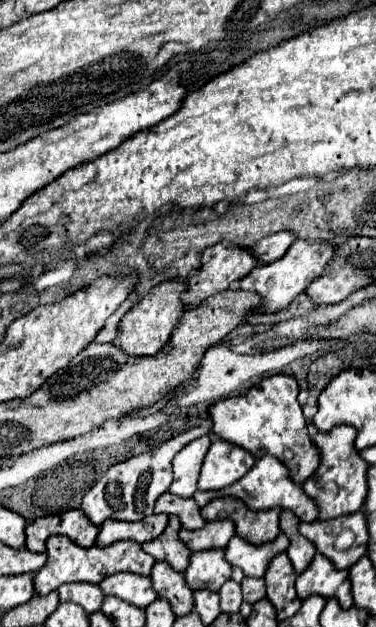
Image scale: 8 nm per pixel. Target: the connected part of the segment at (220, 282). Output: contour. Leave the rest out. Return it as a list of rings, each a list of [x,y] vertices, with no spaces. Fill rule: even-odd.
[[[217,242],[203,252],[201,268],[187,280],[187,290],[181,294],[183,304],[197,306],[213,294],[227,290],[229,284],[241,280],[257,264],[251,252],[231,242]]]

